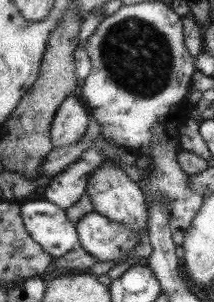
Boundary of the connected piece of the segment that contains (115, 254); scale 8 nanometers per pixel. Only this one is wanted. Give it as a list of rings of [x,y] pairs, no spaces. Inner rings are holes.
[[[94,210],[77,221],[76,229],[77,242],[96,262],[120,260],[139,243],[140,236]]]

